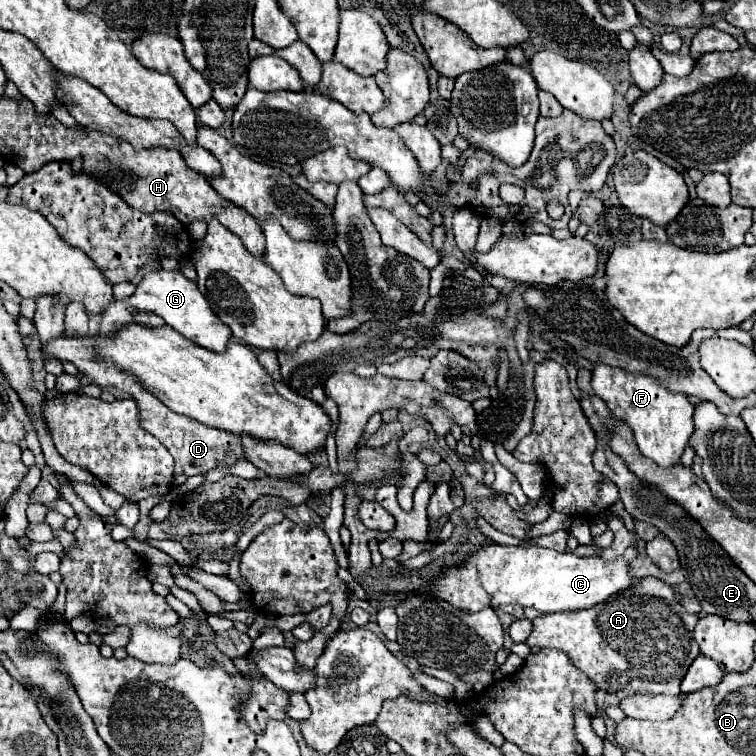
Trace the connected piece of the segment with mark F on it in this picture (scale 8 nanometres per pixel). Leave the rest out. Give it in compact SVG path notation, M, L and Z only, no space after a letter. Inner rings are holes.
M596 363L592 369L592 389L600 399L606 401L614 417L628 423L644 457L650 457L662 467L670 467L680 461L680 455L694 433L694 405L684 393L672 393L662 385L660 379L644 373L630 373L628 379L614 377L614 367L600 363Z

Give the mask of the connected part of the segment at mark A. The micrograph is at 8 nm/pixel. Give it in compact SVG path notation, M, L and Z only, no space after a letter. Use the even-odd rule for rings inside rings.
M646 577L636 589L612 595L608 601L584 609L580 613L550 613L532 621L532 631L526 639L528 647L554 647L568 655L568 659L582 669L598 689L614 693L618 699L628 695L680 695L680 681L688 665L696 659L698 643L694 641L694 625L698 615L686 613L676 601L676 593L660 579Z

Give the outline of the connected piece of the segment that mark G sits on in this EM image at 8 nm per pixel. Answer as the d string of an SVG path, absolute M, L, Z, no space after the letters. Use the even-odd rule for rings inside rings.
M158 269L158 271L150 271L142 277L142 281L136 285L136 293L126 301L126 303L110 303L108 311L102 317L100 323L100 333L112 333L118 327L126 325L132 321L132 313L134 311L150 311L160 315L166 325L170 325L172 329L176 329L182 337L186 337L188 341L210 349L210 351L224 351L228 339L232 337L230 329L216 317L216 313L210 309L208 301L202 297L202 293L198 291L198 285L190 279L186 279L182 275L182 271L166 271L166 269Z

